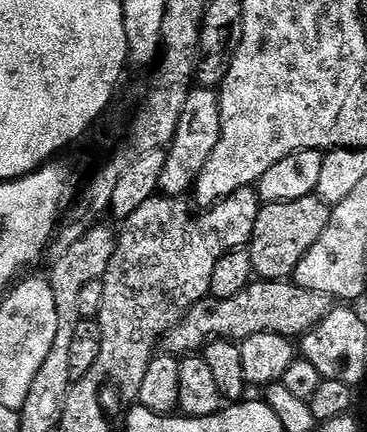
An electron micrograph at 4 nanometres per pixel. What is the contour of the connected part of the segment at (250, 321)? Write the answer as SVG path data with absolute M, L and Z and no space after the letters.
M254 280L239 295L231 295L231 299L215 299L208 296L205 300L195 303L195 307L189 310L174 329L169 330L163 338L163 345L173 355L193 355L204 350L210 341L218 339L240 343L251 335L263 335L274 333L290 339L300 339L306 333L311 332L316 325L323 323L323 319L335 307L335 301L330 294L323 291L307 291L307 287L299 287L292 280L288 281L262 281Z

